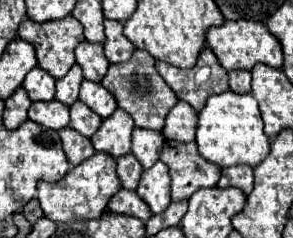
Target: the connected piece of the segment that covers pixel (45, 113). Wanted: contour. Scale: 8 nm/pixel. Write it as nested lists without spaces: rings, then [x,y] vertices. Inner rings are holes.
[[[55,99],[47,103],[33,103],[29,109],[29,119],[43,127],[59,131],[69,125],[69,107],[57,103]]]

